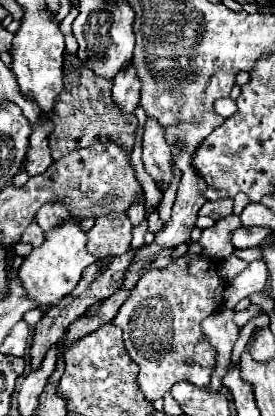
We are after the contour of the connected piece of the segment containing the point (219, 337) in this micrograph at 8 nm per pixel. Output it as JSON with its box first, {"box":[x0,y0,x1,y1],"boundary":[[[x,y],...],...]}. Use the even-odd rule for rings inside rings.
{"box":[201,308,239,390],"boundary":[[[219,308],[201,322],[203,334],[217,350],[217,366],[215,366],[215,374],[211,376],[211,382],[207,384],[207,390],[221,390],[223,386],[221,380],[223,380],[223,374],[227,372],[231,350],[239,336],[239,328],[233,322],[233,316],[235,316],[235,310]]]}

